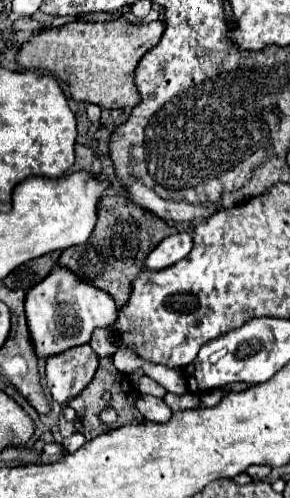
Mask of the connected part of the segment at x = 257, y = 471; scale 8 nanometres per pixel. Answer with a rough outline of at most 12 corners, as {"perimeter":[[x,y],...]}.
{"perimeter":[[252,465],[246,469],[254,481],[268,479],[268,465]]}

